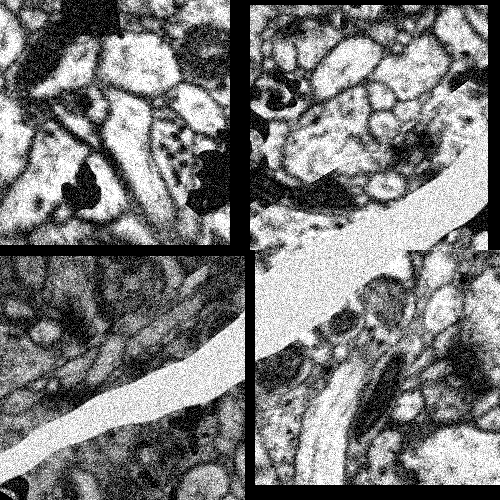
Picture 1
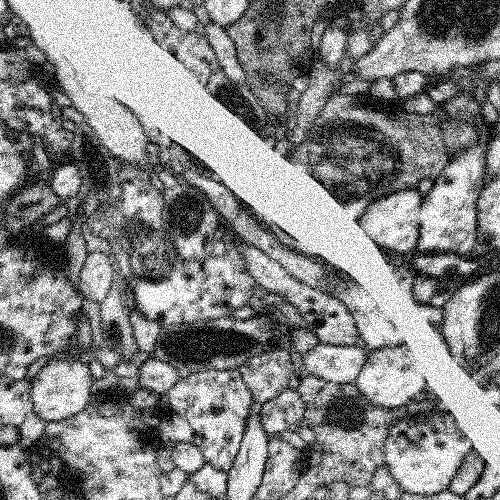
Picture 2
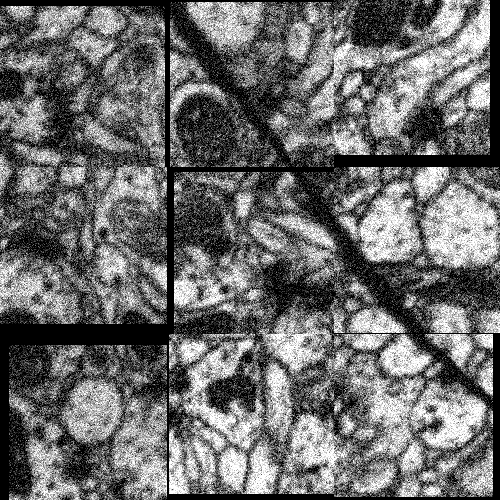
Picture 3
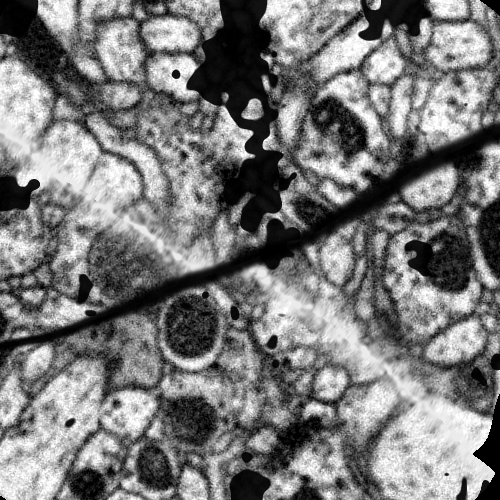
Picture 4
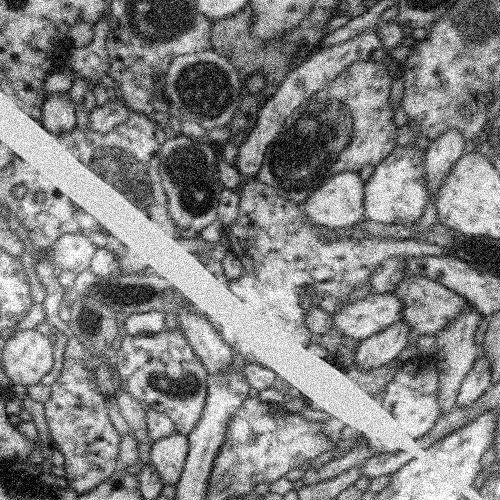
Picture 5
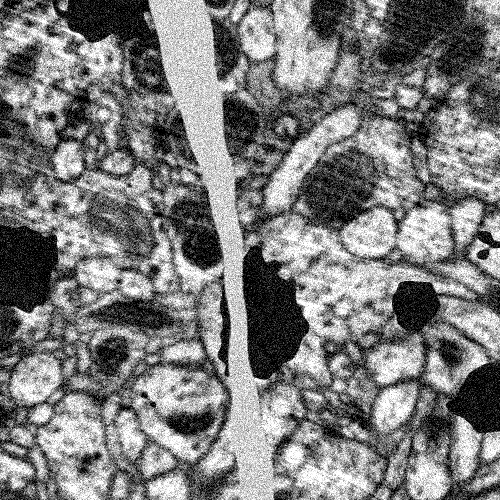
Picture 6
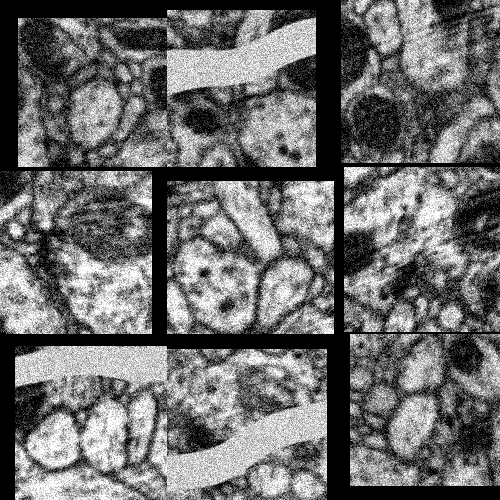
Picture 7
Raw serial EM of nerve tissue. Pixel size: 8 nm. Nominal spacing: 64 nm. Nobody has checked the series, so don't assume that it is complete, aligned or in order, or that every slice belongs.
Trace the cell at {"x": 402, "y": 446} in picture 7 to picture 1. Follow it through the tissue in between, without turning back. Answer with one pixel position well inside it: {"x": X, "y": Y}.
{"x": 140, "y": 64}

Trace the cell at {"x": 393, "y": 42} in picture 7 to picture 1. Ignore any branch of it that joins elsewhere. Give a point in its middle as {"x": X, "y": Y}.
{"x": 204, "y": 483}

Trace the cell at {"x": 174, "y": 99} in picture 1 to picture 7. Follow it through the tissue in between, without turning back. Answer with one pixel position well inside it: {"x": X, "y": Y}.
{"x": 427, "y": 367}

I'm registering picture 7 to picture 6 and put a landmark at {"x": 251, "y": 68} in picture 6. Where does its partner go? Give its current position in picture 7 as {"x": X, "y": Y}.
{"x": 383, "y": 57}

